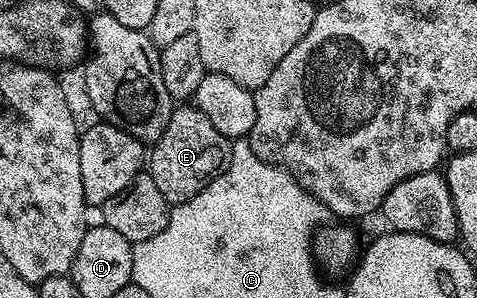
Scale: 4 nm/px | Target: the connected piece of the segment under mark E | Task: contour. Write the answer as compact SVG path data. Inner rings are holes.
M194 107L172 108L171 118L161 135L153 142L149 153L149 172L153 183L165 195L168 206L174 207L193 199L208 183L222 173L231 160L232 142L201 111ZM188 108L188 109L187 109ZM151 165L151 166L150 166Z

